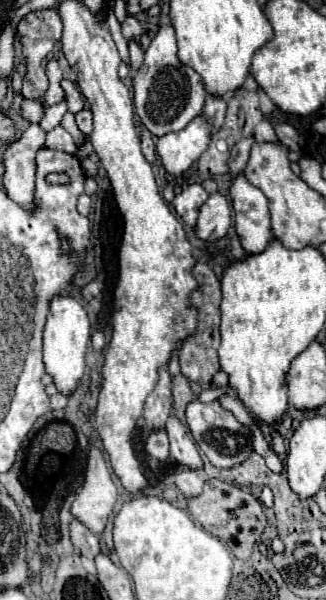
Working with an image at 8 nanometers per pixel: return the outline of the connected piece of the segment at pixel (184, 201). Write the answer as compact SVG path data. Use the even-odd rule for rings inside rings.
M185 185L183 191L173 199L173 207L175 213L185 221L185 225L195 227L197 225L197 217L199 217L199 207L207 201L207 191L199 185Z

